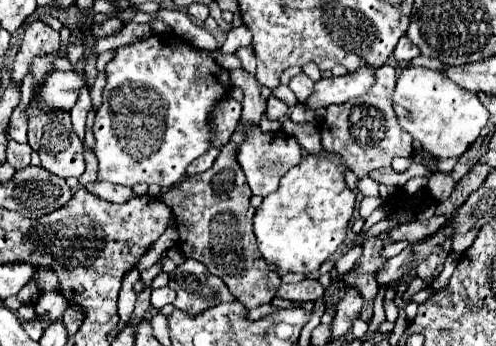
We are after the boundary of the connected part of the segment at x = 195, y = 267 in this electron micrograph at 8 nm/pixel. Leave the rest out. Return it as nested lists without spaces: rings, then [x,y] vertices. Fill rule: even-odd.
[[[187,259],[169,275],[169,287],[177,293],[173,305],[191,315],[197,315],[217,303],[233,301],[225,283],[215,275],[209,275],[207,267],[195,259]]]

